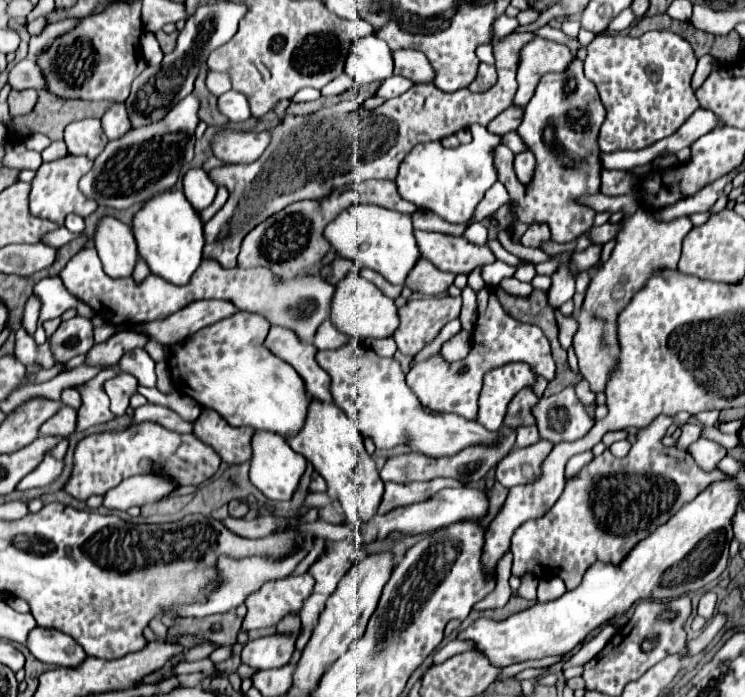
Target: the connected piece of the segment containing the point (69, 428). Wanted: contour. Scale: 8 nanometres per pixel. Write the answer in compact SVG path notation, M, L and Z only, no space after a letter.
M70 406L60 408L50 420L46 420L40 426L42 436L58 436L58 438L66 438L74 430L76 430L76 410Z

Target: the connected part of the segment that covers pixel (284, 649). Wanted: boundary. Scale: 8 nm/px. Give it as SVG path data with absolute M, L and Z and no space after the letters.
M302 628L296 634L278 634L276 632L272 636L248 640L248 644L240 652L240 660L258 670L280 668L290 660L292 652L294 652L294 642L300 632L302 632Z

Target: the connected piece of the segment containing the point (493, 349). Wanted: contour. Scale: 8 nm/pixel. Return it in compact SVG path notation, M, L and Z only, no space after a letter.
M482 288L477 294L477 321L474 328L474 350L460 362L448 364L440 352L414 364L408 372L408 386L418 396L422 406L434 412L454 412L474 420L478 414L478 392L482 390L482 376L486 370L508 364L508 362L526 362L532 372L544 376L546 380L554 378L556 366L550 354L550 344L542 330L532 324L524 324L508 316L498 298L490 288Z

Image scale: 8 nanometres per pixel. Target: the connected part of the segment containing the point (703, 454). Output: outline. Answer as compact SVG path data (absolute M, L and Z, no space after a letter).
M700 438L694 444L690 444L690 454L704 470L716 470L716 464L725 457L727 450L708 438Z

